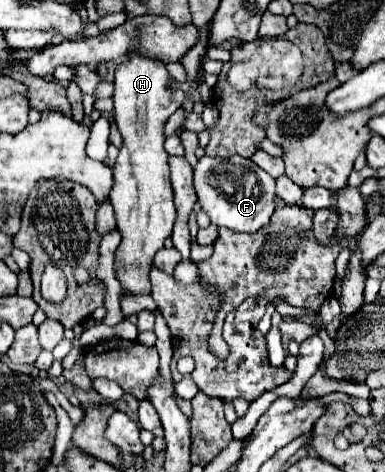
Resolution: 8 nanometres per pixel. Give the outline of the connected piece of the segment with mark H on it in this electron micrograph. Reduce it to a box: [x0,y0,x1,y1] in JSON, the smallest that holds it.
[110,49,186,295]

